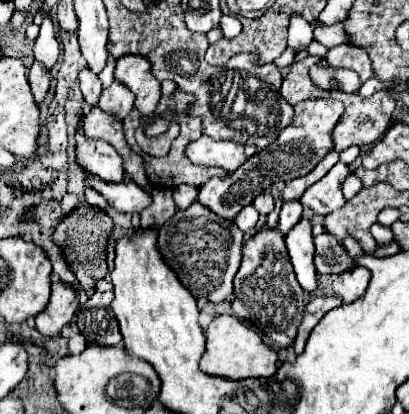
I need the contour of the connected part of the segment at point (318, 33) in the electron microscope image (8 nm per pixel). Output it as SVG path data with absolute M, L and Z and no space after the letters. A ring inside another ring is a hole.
M315 21L313 29L315 29L315 39L321 41L325 47L335 47L339 43L347 43L347 37L345 37L345 31L343 31L341 23L323 25L323 23Z

